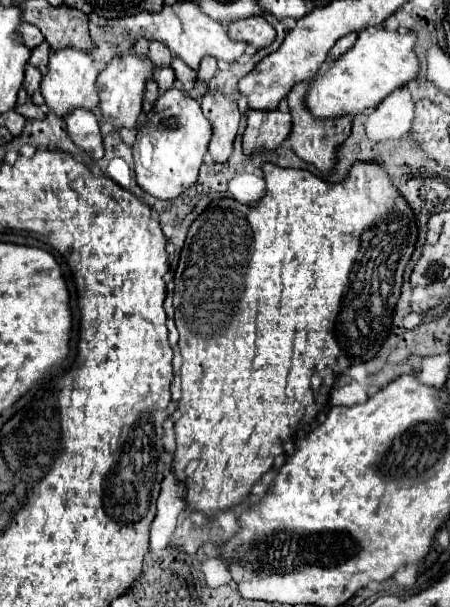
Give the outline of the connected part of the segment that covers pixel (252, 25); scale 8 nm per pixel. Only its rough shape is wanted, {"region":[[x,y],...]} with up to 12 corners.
{"region":[[264,17],[230,23],[230,39],[262,49],[276,31]]}

